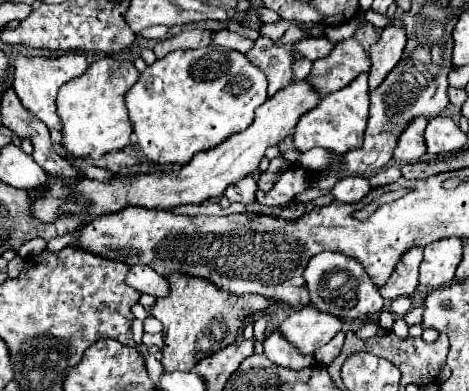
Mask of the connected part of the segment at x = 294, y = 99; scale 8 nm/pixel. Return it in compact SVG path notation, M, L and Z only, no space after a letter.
M308 80L292 82L286 88L278 90L258 108L256 118L248 130L230 136L226 142L222 142L218 148L212 148L210 152L198 152L198 156L194 156L194 160L190 160L190 164L182 166L180 170L170 170L164 174L112 176L112 180L108 182L98 182L82 176L82 180L78 180L74 188L66 188L62 180L48 174L48 180L42 188L28 192L32 200L30 214L38 216L38 220L44 222L54 222L58 220L58 216L64 214L82 214L84 222L88 224L94 218L120 212L126 206L142 206L148 210L172 210L182 204L200 204L212 196L222 196L224 188L234 184L234 180L242 180L244 176L252 174L258 168L264 150L280 144L296 128L298 120L318 104L320 96Z

